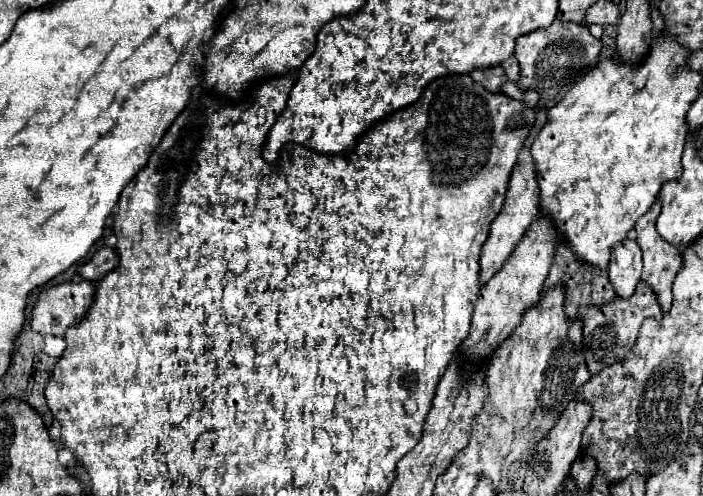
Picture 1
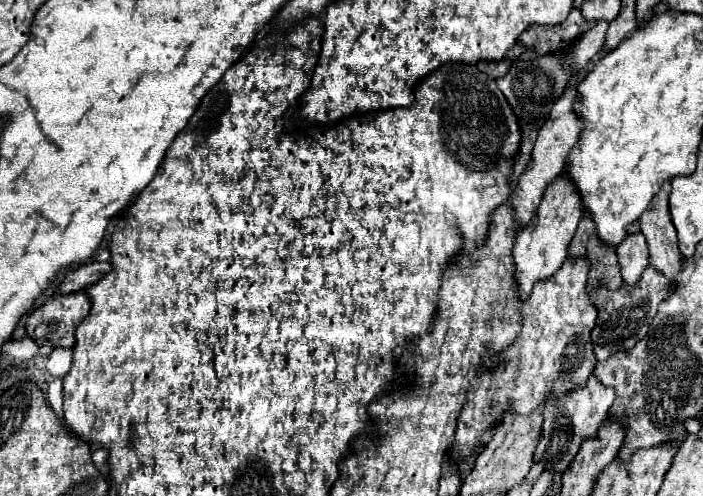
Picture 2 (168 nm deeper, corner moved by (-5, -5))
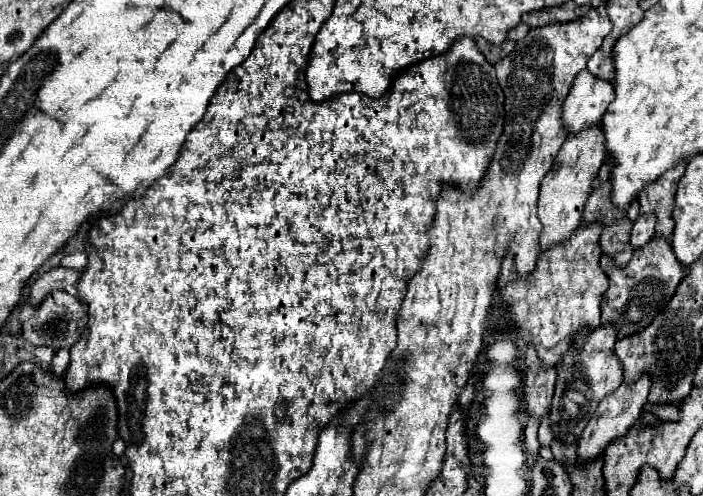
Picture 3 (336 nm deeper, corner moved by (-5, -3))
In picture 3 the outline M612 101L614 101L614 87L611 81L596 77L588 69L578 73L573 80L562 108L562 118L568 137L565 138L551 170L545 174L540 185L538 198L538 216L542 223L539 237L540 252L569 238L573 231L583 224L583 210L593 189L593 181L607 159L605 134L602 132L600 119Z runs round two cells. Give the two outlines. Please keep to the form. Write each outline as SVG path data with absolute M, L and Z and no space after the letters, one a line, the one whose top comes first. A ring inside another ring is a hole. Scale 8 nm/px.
M588 69L578 73L562 108L562 118L568 135L600 122L612 101L614 87L611 81L596 77Z
M601 122L565 138L551 170L545 174L540 185L538 198L538 216L542 223L539 237L540 252L569 238L573 231L583 224L583 210L593 189L593 181L607 159L605 142Z

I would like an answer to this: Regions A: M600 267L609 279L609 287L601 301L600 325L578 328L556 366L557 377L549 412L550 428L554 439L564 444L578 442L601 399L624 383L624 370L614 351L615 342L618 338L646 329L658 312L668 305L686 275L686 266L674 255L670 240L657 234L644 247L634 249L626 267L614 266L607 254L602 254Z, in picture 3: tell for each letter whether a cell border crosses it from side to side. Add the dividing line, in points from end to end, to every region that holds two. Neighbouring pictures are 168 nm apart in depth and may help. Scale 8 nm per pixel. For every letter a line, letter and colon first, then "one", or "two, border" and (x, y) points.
A: two, border (600, 324), (610, 324), (617, 332), (617, 338)

